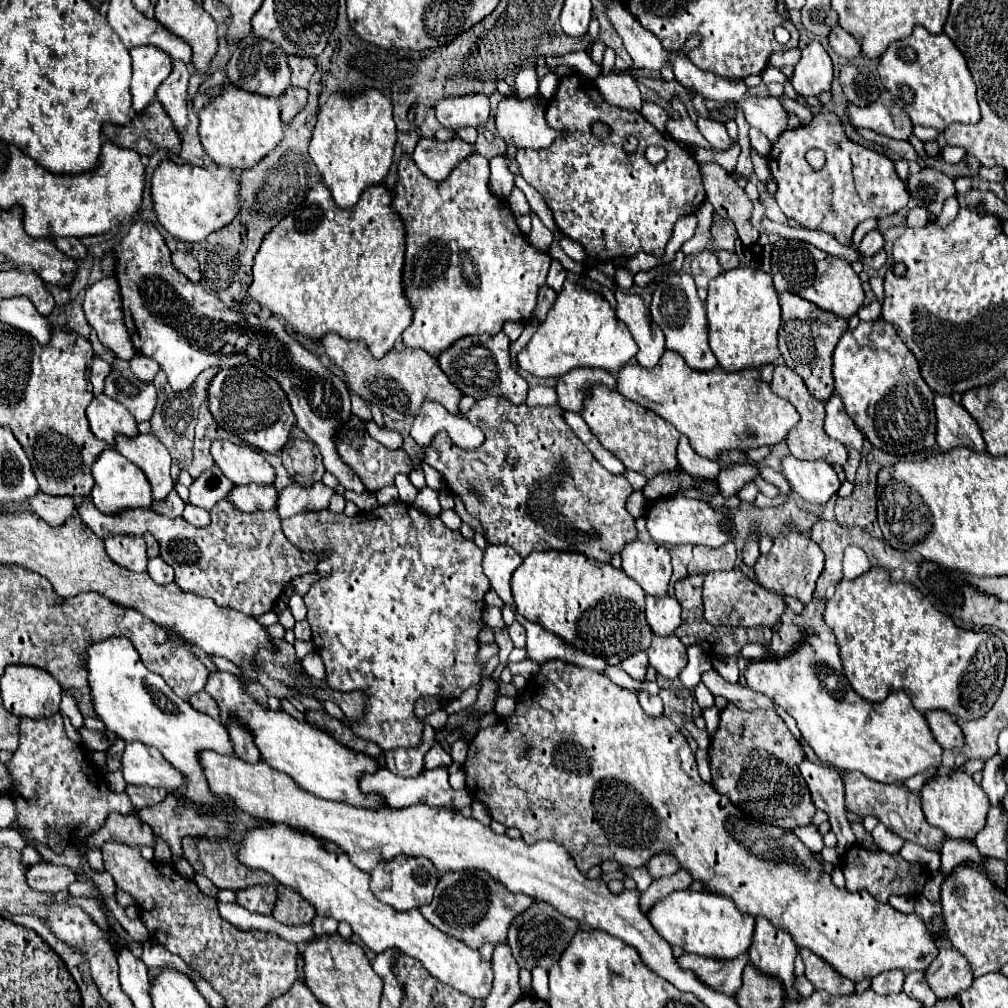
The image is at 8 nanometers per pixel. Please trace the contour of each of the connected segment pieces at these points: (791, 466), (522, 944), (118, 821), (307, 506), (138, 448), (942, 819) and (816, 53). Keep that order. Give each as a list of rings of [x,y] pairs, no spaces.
[[[788,456],[782,460],[784,476],[794,492],[816,506],[824,506],[838,492],[840,480],[832,466],[826,462],[804,462]]]
[[[536,902],[524,914],[520,914],[510,930],[508,930],[508,946],[512,948],[512,956],[520,964],[520,968],[546,968],[550,970],[556,962],[560,962],[560,954],[568,948],[572,936],[580,930],[580,924],[572,918],[564,918],[556,908],[548,906],[546,902]]]
[[[110,814],[106,818],[106,824],[100,828],[100,832],[92,834],[82,848],[96,848],[104,842],[124,842],[126,846],[150,846],[154,848],[154,832],[150,826],[142,824],[136,816],[122,816],[122,814]]]
[[[322,482],[314,484],[312,488],[300,488],[298,484],[292,484],[282,492],[278,492],[276,512],[284,520],[304,510],[322,510],[322,508],[328,508],[332,494],[334,490],[326,488]]]
[[[138,434],[134,438],[118,436],[116,450],[134,462],[148,478],[152,488],[152,498],[156,502],[164,502],[164,498],[172,490],[170,478],[170,454],[162,442],[154,434]]]
[[[958,772],[952,778],[936,778],[934,782],[922,788],[920,796],[922,796],[922,808],[924,808],[928,822],[944,830],[946,838],[974,842],[976,834],[986,826],[990,802],[986,794],[982,792],[982,788],[968,774]]]
[[[810,42],[802,50],[800,62],[794,66],[792,84],[796,94],[802,98],[818,96],[822,92],[830,92],[834,80],[834,68],[828,52],[820,42]]]

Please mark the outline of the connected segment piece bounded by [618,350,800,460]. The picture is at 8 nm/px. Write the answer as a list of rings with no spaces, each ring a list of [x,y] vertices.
[[[666,350],[654,370],[646,370],[638,364],[626,364],[620,368],[618,392],[672,422],[680,434],[690,438],[692,448],[710,460],[716,460],[722,450],[774,446],[786,440],[788,432],[796,428],[796,422],[800,422],[800,414],[794,406],[770,390],[768,382],[762,380],[760,370],[746,368],[740,372],[726,372],[716,366],[698,372],[692,370],[674,350]]]

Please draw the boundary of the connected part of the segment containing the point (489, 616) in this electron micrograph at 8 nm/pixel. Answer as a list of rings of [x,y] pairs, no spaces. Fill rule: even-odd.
[[[485,606],[482,612],[482,621],[491,628],[505,628],[506,625],[502,619],[502,613],[500,608],[493,606]]]

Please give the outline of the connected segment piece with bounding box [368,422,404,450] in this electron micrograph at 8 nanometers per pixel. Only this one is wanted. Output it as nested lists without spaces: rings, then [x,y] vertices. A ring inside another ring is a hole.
[[[368,422],[368,432],[372,434],[372,438],[376,438],[378,442],[384,444],[386,448],[402,448],[402,434],[396,430],[388,430],[388,428],[380,428],[376,422]]]

